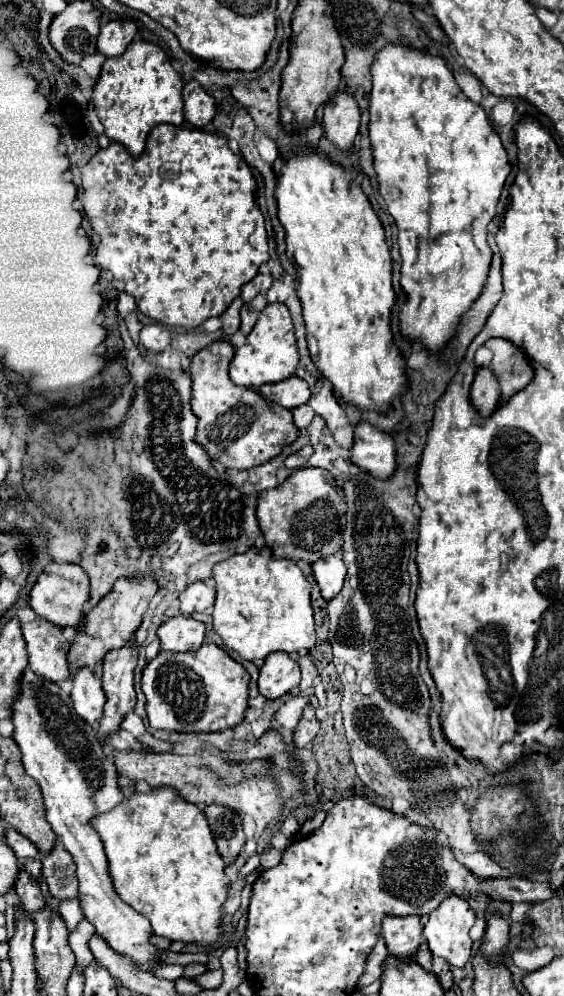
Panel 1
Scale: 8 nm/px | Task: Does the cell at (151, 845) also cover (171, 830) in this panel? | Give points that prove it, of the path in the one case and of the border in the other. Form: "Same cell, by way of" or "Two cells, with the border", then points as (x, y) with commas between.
Same cell, by way of (159, 844)

